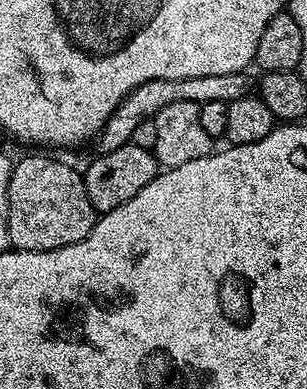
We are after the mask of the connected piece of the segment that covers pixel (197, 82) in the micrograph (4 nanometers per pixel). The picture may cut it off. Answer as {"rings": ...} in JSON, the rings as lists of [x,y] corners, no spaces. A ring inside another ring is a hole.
{"rings":[[[238,71],[237,73],[213,73],[213,77],[185,77],[184,79],[158,79],[157,81],[145,81],[145,85],[137,85],[117,105],[117,109],[109,117],[109,121],[97,136],[98,150],[100,152],[121,149],[121,145],[131,142],[133,129],[141,125],[141,121],[150,119],[163,109],[165,105],[171,105],[173,101],[189,101],[190,103],[208,103],[209,101],[221,101],[232,103],[241,101],[241,97],[252,94],[253,79],[250,74]]]}

